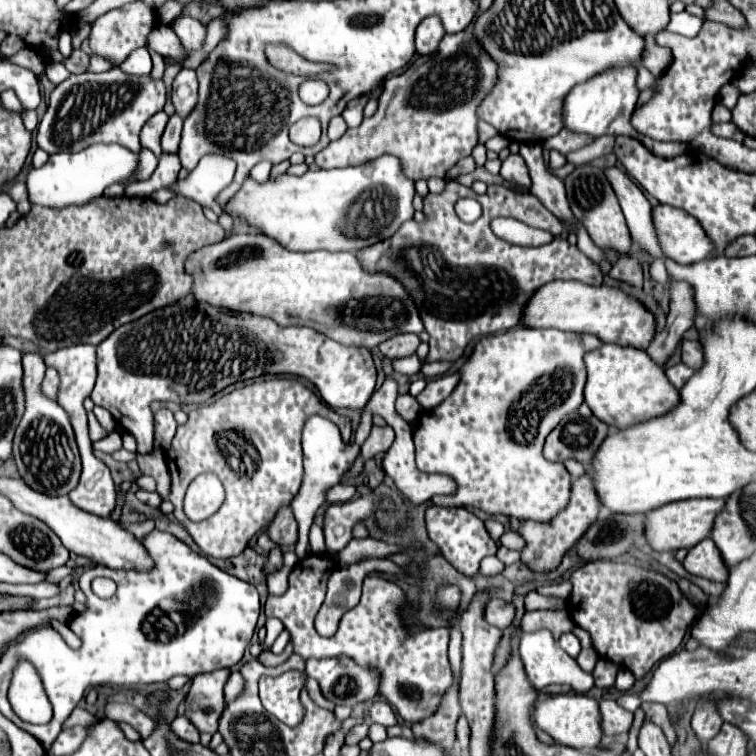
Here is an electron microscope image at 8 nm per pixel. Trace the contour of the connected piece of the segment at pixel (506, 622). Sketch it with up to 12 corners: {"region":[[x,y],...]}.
{"region":[[493,598],[487,622],[509,628],[515,620],[513,602]]}

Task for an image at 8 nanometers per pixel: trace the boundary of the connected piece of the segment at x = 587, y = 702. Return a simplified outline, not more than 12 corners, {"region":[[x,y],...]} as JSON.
{"region":[[585,694],[539,698],[535,730],[591,750],[603,738],[599,704]]}

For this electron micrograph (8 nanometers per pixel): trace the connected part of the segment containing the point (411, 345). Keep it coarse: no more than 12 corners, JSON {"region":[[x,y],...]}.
{"region":[[415,334],[379,344],[387,358],[413,356],[421,344]]}

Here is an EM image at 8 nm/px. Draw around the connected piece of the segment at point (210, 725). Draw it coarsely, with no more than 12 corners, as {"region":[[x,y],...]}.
{"region":[[231,670],[193,678],[185,714],[199,732],[217,732]]}

